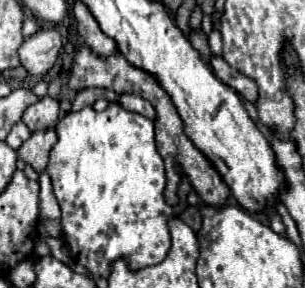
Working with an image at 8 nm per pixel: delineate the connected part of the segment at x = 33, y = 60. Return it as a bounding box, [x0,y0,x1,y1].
[19,26,63,76]

